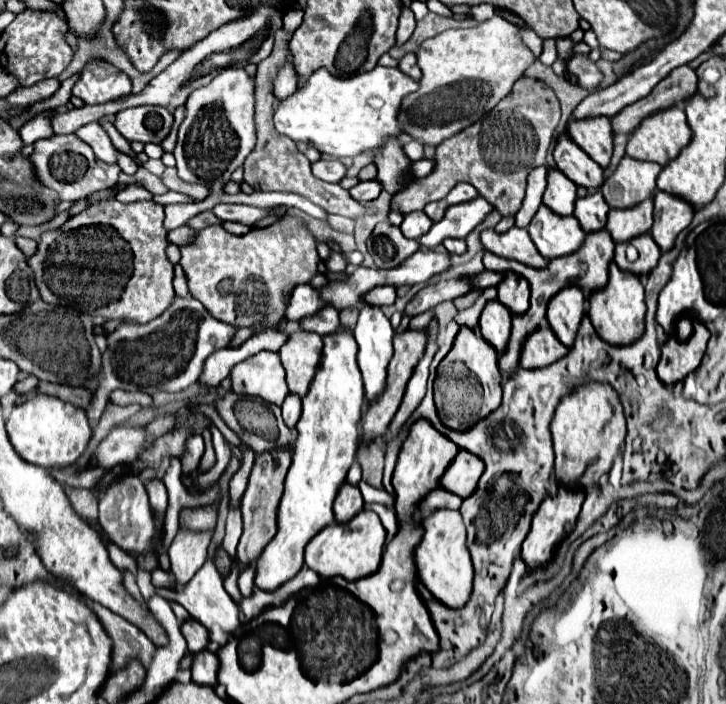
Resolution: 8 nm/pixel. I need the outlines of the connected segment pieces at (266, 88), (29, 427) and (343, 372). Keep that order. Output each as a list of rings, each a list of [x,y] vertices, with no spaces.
[[[283,29],[277,31],[273,53],[265,61],[261,61],[259,67],[257,67],[257,75],[255,75],[257,145],[249,153],[249,157],[245,159],[245,165],[243,165],[245,167],[245,177],[243,177],[243,181],[249,183],[255,191],[289,191],[289,193],[297,193],[297,195],[313,201],[315,205],[319,205],[327,213],[337,213],[337,215],[343,215],[343,217],[357,217],[357,215],[365,213],[365,209],[355,205],[355,199],[341,185],[325,183],[325,181],[313,177],[309,159],[297,151],[295,143],[289,137],[279,135],[275,131],[275,127],[273,127],[273,79],[275,79],[277,67],[281,63],[285,63],[285,59],[289,57],[287,41],[289,41],[289,35]]]
[[[35,393],[21,405],[15,405],[7,419],[9,441],[15,451],[29,463],[41,467],[65,467],[79,459],[91,437],[91,425],[85,409],[61,401],[59,397]]]
[[[339,327],[333,335],[323,337],[323,357],[317,367],[317,373],[313,377],[313,383],[303,397],[303,415],[297,423],[297,439],[295,439],[295,453],[293,463],[289,467],[287,479],[285,479],[285,491],[279,503],[277,511],[277,535],[275,539],[263,549],[263,553],[257,559],[257,577],[255,585],[265,591],[273,591],[281,587],[285,581],[289,581],[297,571],[303,567],[303,549],[317,535],[323,527],[333,523],[333,501],[337,497],[337,491],[345,483],[345,475],[355,459],[357,443],[359,443],[359,419],[361,419],[361,407],[363,407],[363,379],[361,371],[357,371],[357,343],[353,339],[351,329]]]

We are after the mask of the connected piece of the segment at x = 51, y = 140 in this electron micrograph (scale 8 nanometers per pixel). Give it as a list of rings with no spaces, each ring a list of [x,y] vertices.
[[[53,135],[35,141],[35,149],[29,155],[29,161],[33,163],[35,179],[43,187],[53,189],[59,201],[77,201],[101,189],[109,189],[117,185],[117,177],[121,173],[119,165],[101,163],[101,159],[93,155],[93,149],[87,143],[81,143],[77,135]]]

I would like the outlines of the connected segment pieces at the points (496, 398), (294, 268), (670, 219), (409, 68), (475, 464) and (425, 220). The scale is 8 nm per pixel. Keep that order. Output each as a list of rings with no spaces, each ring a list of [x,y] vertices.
[[[461,327],[451,351],[437,367],[435,403],[441,421],[451,429],[469,429],[479,419],[487,417],[501,403],[501,371],[497,351],[483,341],[483,337],[469,327]]]
[[[281,217],[281,221],[255,229],[247,235],[231,235],[227,233],[221,225],[217,227],[205,227],[199,231],[195,241],[187,247],[181,247],[181,267],[187,275],[189,283],[189,293],[205,305],[205,309],[219,321],[237,325],[237,327],[249,327],[255,325],[257,321],[267,319],[269,323],[277,323],[279,329],[285,327],[283,313],[285,313],[285,291],[299,285],[299,283],[309,283],[309,279],[317,273],[317,263],[319,255],[315,249],[315,237],[307,231],[307,227],[293,217]]]
[[[657,191],[655,195],[655,223],[651,227],[651,235],[655,243],[661,247],[661,251],[669,251],[673,247],[675,237],[691,223],[695,215],[695,209],[685,199]]]
[[[407,53],[407,55],[399,61],[399,69],[401,69],[405,75],[413,77],[413,79],[419,79],[419,77],[421,77],[421,69],[417,67],[415,53]]]
[[[461,449],[459,455],[455,455],[453,463],[449,463],[449,471],[445,471],[441,479],[441,487],[465,499],[475,491],[481,473],[483,461],[477,455]]]
[[[413,211],[413,213],[405,215],[405,219],[399,227],[401,227],[405,237],[419,239],[421,235],[425,235],[431,229],[431,225],[433,225],[433,221],[423,211]]]

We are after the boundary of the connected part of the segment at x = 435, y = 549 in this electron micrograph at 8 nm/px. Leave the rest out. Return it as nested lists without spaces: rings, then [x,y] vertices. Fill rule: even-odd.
[[[437,509],[429,517],[421,519],[423,537],[415,547],[415,567],[421,583],[445,605],[463,607],[471,593],[473,565],[465,545],[465,525],[459,511]]]

